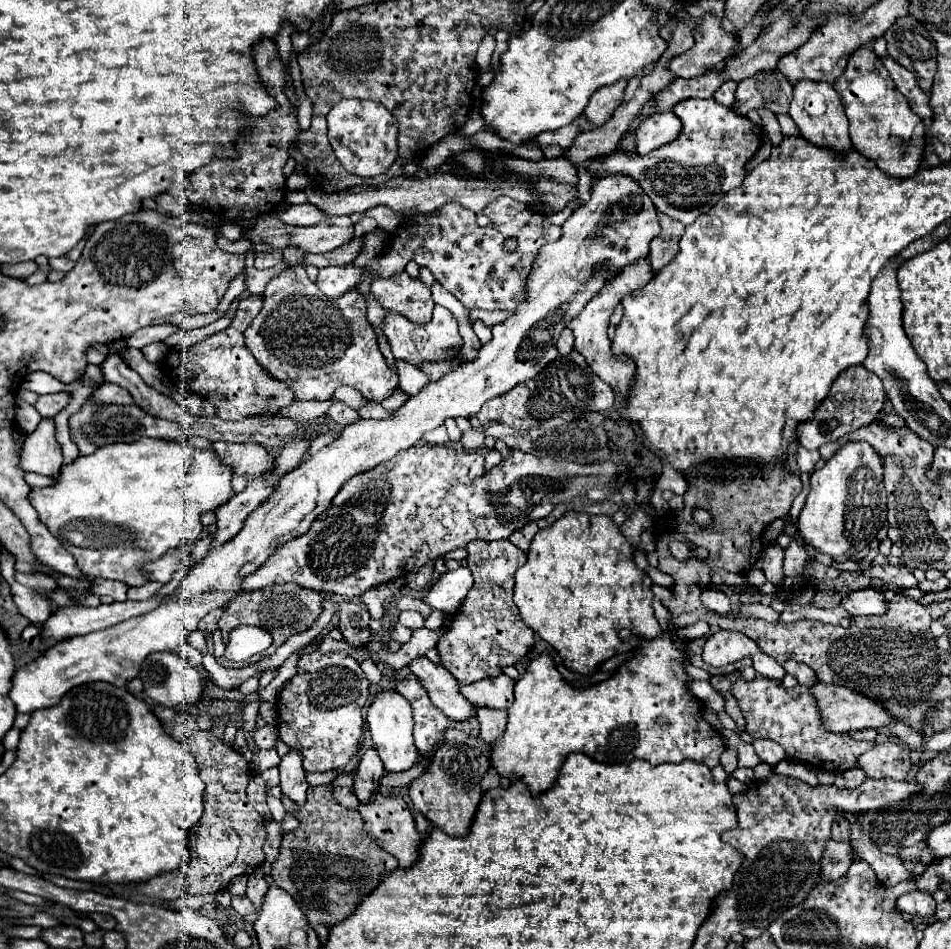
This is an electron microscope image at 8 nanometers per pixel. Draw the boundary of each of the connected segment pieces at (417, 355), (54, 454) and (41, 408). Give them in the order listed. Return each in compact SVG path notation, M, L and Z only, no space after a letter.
M435 305L435 311L433 311L433 319L425 325L419 325L419 323L411 323L407 321L405 317L397 315L397 317L385 317L385 335L389 339L389 345L393 349L393 355L395 359L401 359L401 361L407 361L415 367L419 367L421 363L429 361L429 363L437 363L437 361L445 361L449 359L449 349L461 349L463 345L463 339L459 335L459 329L457 329L457 321L455 317L441 305Z
M43 419L41 425L27 435L19 469L33 471L39 475L55 477L61 469L61 447L55 439L53 419Z
M61 391L55 395L41 395L35 407L41 413L41 417L55 417L59 411L63 411L69 405L69 401L71 401L71 393Z

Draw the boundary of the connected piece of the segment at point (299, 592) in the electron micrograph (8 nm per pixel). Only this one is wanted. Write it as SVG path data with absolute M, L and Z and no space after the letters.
M283 583L283 585L269 585L257 591L249 591L243 593L241 597L235 597L225 609L223 615L219 617L219 631L223 635L223 643L229 643L229 633L237 627L237 625L255 625L261 627L265 631L269 631L273 635L273 647L283 645L291 635L295 633L303 633L313 625L313 609L323 609L321 605L321 593L301 587L301 585L293 585L293 583Z

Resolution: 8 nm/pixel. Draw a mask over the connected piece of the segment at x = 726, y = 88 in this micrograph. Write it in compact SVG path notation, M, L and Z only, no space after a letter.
M725 81L725 85L721 85L721 87L715 91L713 97L715 97L721 105L731 107L731 105L733 105L733 99L735 99L735 89L737 89L737 83L735 83L735 81Z

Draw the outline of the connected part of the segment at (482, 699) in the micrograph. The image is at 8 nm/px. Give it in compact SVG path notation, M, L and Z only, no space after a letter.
M507 675L485 677L471 685L461 683L459 691L467 701L479 707L485 705L493 709L509 709L509 705L513 703L513 681Z

